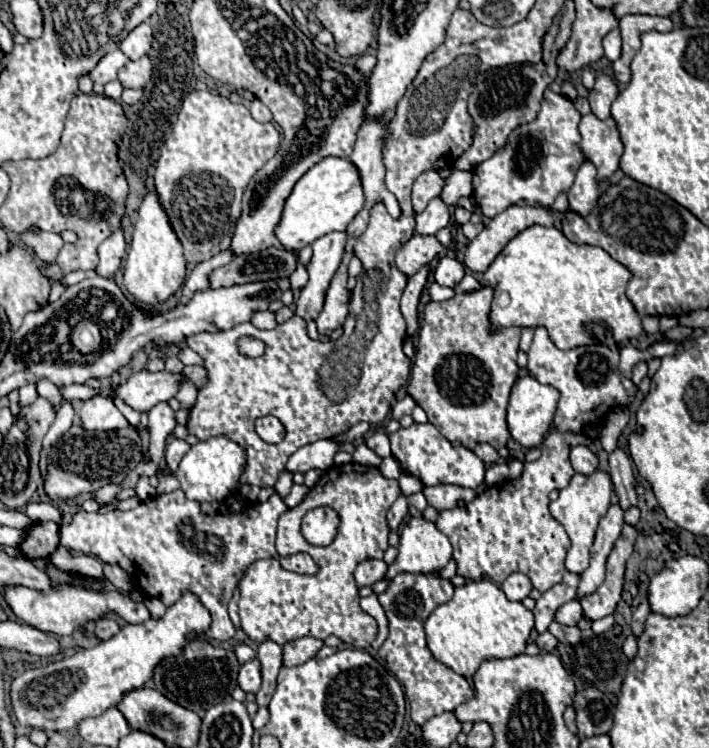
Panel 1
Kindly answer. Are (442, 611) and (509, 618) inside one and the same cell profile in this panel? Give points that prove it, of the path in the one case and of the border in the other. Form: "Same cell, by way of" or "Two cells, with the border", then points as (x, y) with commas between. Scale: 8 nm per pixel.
Same cell, by way of (486, 612), (497, 618)

